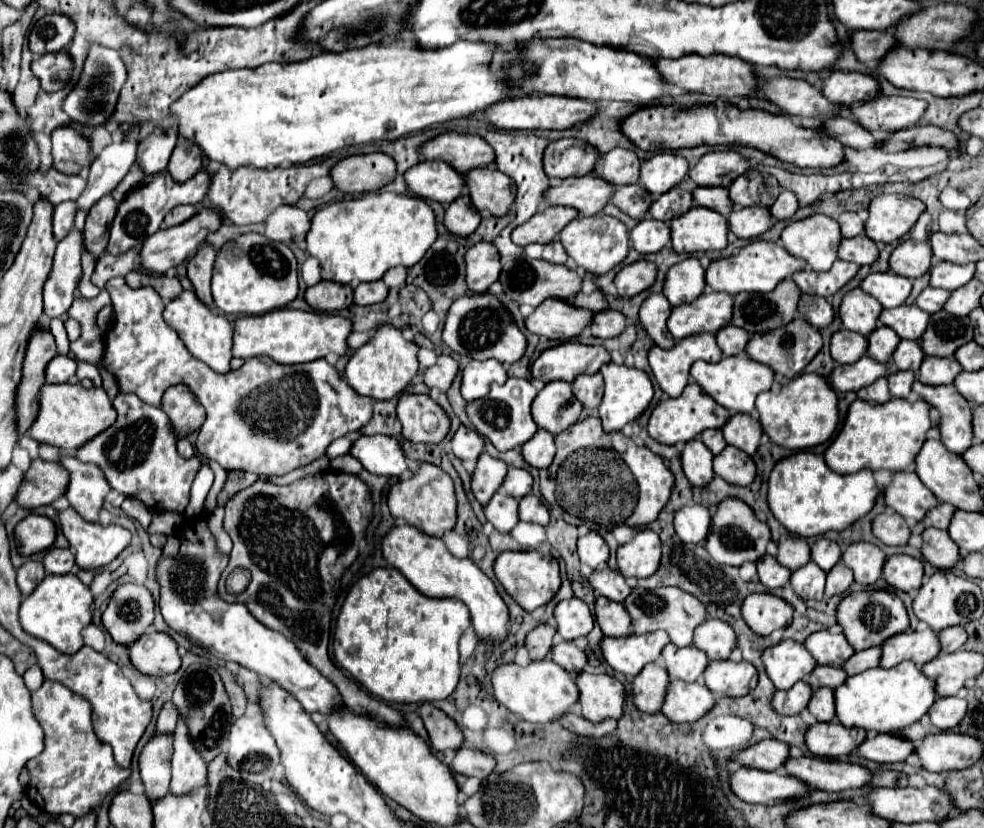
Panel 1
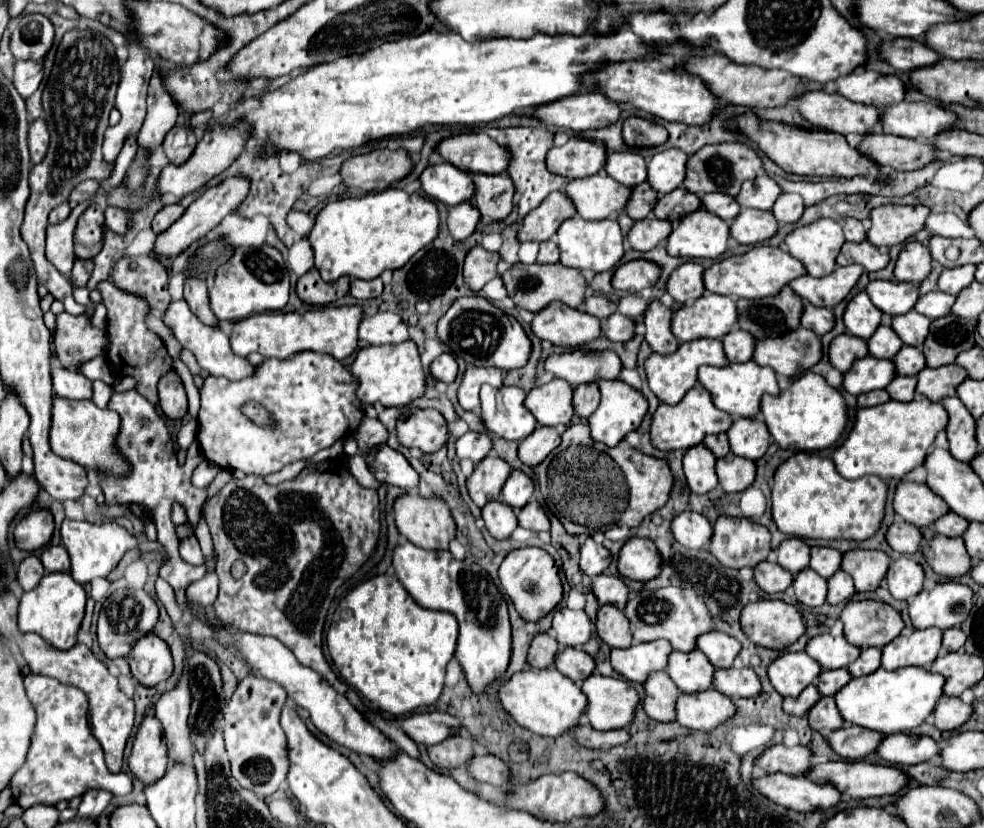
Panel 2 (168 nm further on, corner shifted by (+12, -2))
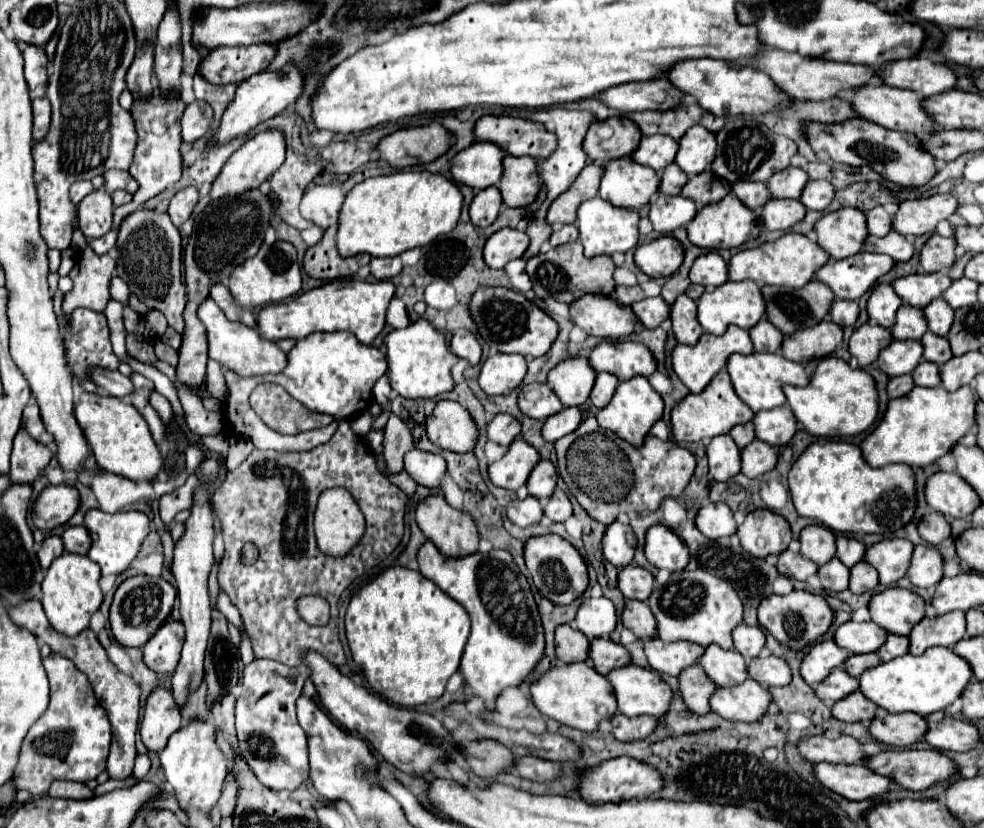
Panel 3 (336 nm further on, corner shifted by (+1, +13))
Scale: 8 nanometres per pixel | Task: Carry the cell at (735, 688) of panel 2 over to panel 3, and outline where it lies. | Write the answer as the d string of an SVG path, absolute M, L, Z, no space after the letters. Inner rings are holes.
M769 655L769 657L755 657L749 663L749 677L761 683L765 689L769 687L785 687L791 683L791 667L785 659Z

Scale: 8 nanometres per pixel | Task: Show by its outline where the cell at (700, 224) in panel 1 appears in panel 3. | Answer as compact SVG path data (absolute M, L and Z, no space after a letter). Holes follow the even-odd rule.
M731 193L729 197L721 199L719 203L703 207L695 215L695 219L689 223L687 233L689 233L689 241L697 247L733 249L733 247L741 247L749 239L755 239L761 233L761 223L759 223L759 217L749 207L745 207L737 197L733 197L733 193Z

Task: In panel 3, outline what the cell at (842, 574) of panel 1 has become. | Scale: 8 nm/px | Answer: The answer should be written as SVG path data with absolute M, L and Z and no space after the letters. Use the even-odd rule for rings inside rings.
M861 561L861 565L855 565L851 569L851 583L849 583L851 593L861 595L865 591L871 591L877 585L879 585L877 569L873 569L873 565L869 565L867 561Z

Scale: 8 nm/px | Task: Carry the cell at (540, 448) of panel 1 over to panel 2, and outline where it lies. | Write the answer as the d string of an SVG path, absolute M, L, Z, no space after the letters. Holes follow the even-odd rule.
M538 426L530 436L518 444L518 458L526 466L538 466L548 452L560 444L560 434L554 428Z

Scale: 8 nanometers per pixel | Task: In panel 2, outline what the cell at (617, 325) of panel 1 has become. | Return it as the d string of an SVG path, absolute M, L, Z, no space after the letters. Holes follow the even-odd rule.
M614 312L602 320L602 334L612 342L626 342L634 334L634 322L620 312Z

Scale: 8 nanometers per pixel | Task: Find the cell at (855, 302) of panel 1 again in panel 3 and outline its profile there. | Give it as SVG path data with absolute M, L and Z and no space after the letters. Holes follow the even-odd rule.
M881 283L873 289L871 299L867 303L867 311L875 323L889 329L895 325L895 315L901 305L903 305L903 299L895 293L895 289L887 283Z

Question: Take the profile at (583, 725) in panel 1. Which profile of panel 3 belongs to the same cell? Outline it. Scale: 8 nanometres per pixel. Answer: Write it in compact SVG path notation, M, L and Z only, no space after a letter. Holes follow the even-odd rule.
M617 713L613 719L613 735L619 741L641 741L645 737L649 737L655 727L659 725L659 719L655 717L625 717L621 713Z

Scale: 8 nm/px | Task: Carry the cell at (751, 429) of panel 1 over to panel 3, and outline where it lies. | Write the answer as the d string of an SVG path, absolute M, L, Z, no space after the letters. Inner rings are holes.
M789 405L769 409L769 411L759 411L753 423L757 425L757 439L773 447L787 445L797 431L797 419L789 409Z

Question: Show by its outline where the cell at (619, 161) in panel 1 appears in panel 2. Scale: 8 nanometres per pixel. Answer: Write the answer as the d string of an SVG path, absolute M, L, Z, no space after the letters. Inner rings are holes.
M610 152L604 172L616 182L634 188L646 180L646 162L638 152Z

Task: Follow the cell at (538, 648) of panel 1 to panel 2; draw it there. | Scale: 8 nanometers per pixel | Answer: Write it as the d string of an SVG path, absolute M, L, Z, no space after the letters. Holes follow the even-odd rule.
M540 632L530 642L530 648L528 648L528 664L534 670L546 668L546 666L550 666L554 662L556 652L558 652L558 642L548 632Z

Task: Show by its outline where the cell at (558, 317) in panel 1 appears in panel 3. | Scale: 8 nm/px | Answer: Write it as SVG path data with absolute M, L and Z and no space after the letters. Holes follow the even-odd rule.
M589 295L573 301L571 317L577 327L601 339L627 337L639 323L629 305L621 305L613 297L605 295Z

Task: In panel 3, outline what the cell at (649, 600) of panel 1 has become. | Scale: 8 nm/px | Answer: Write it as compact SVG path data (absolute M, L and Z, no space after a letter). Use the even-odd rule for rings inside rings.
M677 571L671 573L665 585L653 589L651 597L647 599L655 619L659 639L665 643L671 641L691 641L701 647L711 643L721 645L723 649L733 649L731 631L743 623L743 603L737 591L725 581L707 571Z

